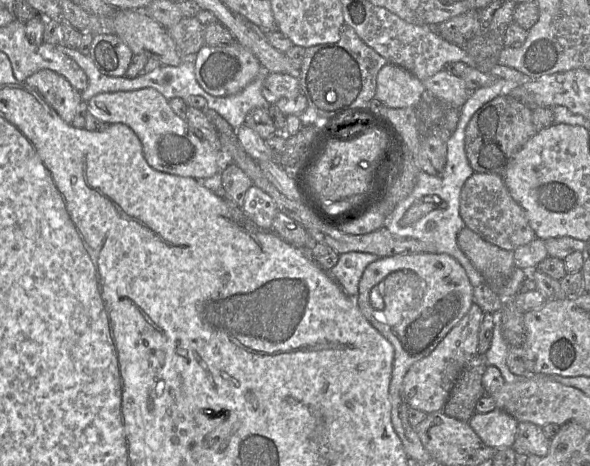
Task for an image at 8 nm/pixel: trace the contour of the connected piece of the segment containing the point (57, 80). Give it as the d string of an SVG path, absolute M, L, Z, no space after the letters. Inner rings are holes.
M41 70L24 83L36 90L63 121L72 122L82 98L63 76L51 70Z

